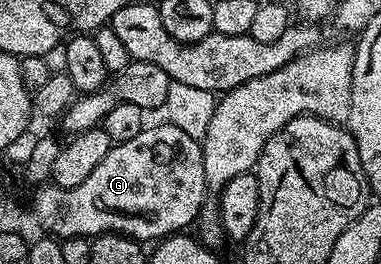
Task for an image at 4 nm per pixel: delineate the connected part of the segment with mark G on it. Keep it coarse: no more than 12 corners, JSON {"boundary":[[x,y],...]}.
{"boundary":[[169,121],[115,143],[34,215],[59,240],[182,233],[207,202],[202,144]]}

